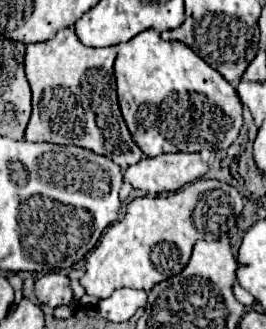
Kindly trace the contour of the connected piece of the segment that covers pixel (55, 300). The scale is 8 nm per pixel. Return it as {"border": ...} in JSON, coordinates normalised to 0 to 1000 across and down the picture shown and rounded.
{"border":[[[173,830],[135,854],[135,903],[150,921],[188,933],[256,927],[278,903],[263,878],[263,848],[226,830]]]}

